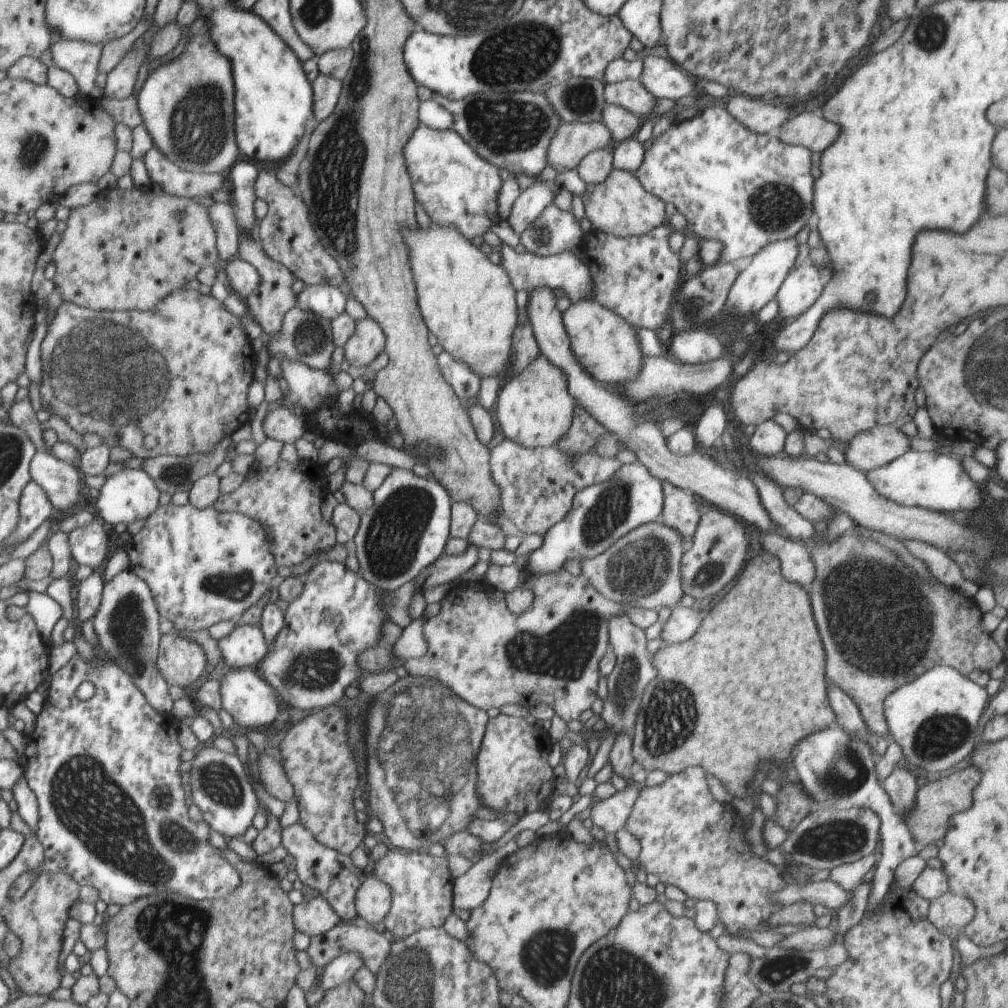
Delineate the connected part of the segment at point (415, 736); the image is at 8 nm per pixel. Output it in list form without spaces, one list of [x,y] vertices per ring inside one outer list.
[[[393,669],[372,673],[358,685],[360,692],[373,697],[365,714],[362,714],[364,732],[368,732],[364,738],[370,742],[372,750],[365,770],[367,811],[380,820],[384,834],[400,850],[414,848],[425,851],[433,843],[446,842],[450,834],[466,830],[466,824],[482,808],[482,800],[476,792],[478,752],[489,717],[485,710],[468,704],[454,690],[446,690],[446,687],[438,686],[437,680],[418,679],[411,675],[401,682]]]

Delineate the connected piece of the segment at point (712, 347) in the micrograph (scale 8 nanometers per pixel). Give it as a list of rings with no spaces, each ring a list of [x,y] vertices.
[[[692,328],[686,332],[674,334],[672,354],[680,363],[691,365],[706,364],[720,360],[723,355],[722,344],[706,328]]]

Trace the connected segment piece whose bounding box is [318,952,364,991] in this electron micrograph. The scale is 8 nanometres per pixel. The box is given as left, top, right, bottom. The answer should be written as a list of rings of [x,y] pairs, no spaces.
[[[348,952],[328,963],[320,972],[318,985],[327,991],[342,983],[348,982],[352,976],[364,966],[364,960],[358,952]]]

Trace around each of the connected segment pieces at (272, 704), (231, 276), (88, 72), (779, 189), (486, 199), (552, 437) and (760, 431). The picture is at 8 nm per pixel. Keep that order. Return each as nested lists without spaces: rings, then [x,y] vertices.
[[[230,669],[220,680],[220,694],[221,708],[232,716],[240,732],[272,724],[281,711],[274,688],[252,670]]]
[[[237,256],[230,260],[225,271],[232,293],[236,293],[241,300],[248,298],[260,284],[260,274],[256,268]]]
[[[58,40],[49,46],[54,65],[69,72],[78,83],[79,93],[100,101],[104,89],[96,84],[101,46],[80,40]]]
[[[710,106],[710,108],[706,108],[706,110],[699,112],[690,119],[673,122],[672,126],[662,135],[658,136],[648,150],[645,150],[644,160],[642,160],[640,168],[634,170],[632,174],[634,174],[634,178],[638,178],[638,182],[642,184],[642,188],[646,192],[654,194],[656,198],[660,198],[666,204],[674,204],[676,210],[686,218],[686,228],[690,232],[694,232],[700,242],[716,240],[716,242],[723,244],[724,250],[722,250],[722,258],[719,262],[733,263],[738,258],[756,256],[768,243],[772,244],[772,242],[776,242],[777,240],[794,238],[807,223],[811,222],[810,216],[813,213],[812,200],[815,179],[812,177],[810,168],[812,168],[812,151],[808,150],[808,148],[784,144],[778,140],[776,133],[758,134],[746,128],[744,124],[740,124],[738,119],[734,118],[726,108],[722,108],[722,106]]]
[[[419,125],[404,144],[402,154],[412,180],[415,201],[422,204],[436,226],[455,226],[470,240],[482,236],[490,226],[500,221],[498,192],[502,188],[502,178],[499,168],[480,158],[454,130]]]
[[[540,354],[522,372],[514,373],[502,383],[494,403],[496,424],[506,439],[524,448],[551,447],[568,432],[576,402],[568,392],[567,376]]]
[[[768,419],[756,427],[754,434],[749,438],[750,451],[756,456],[783,455],[786,442],[786,432],[773,419]]]

